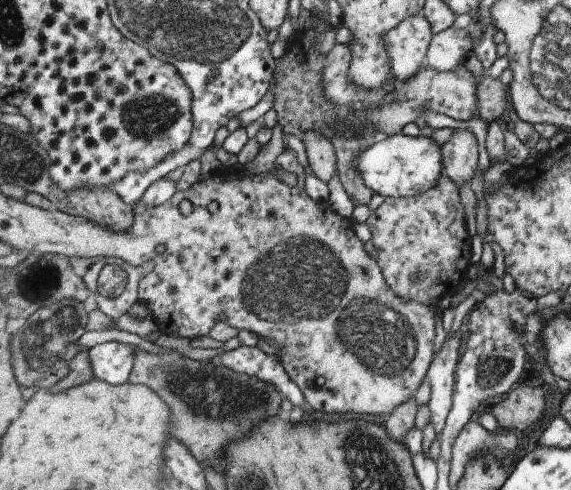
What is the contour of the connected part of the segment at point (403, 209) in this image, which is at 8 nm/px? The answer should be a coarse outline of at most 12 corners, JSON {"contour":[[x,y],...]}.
{"contour":[[458,186],[368,218],[400,298],[436,304],[470,266]]}

